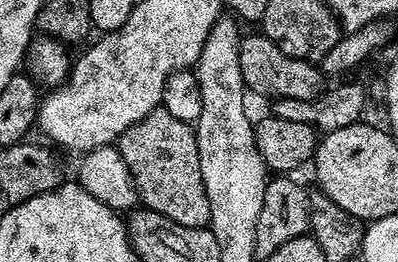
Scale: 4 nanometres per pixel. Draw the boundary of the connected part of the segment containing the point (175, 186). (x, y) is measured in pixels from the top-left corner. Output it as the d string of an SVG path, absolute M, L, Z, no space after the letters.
M159 108L144 116L144 120L132 124L132 128L128 128L118 137L116 145L124 156L124 164L128 164L128 172L136 184L138 197L145 209L160 212L176 220L176 224L184 224L188 228L206 226L209 223L208 192L204 192L204 176L200 176L200 152L196 148L196 136L191 123Z

